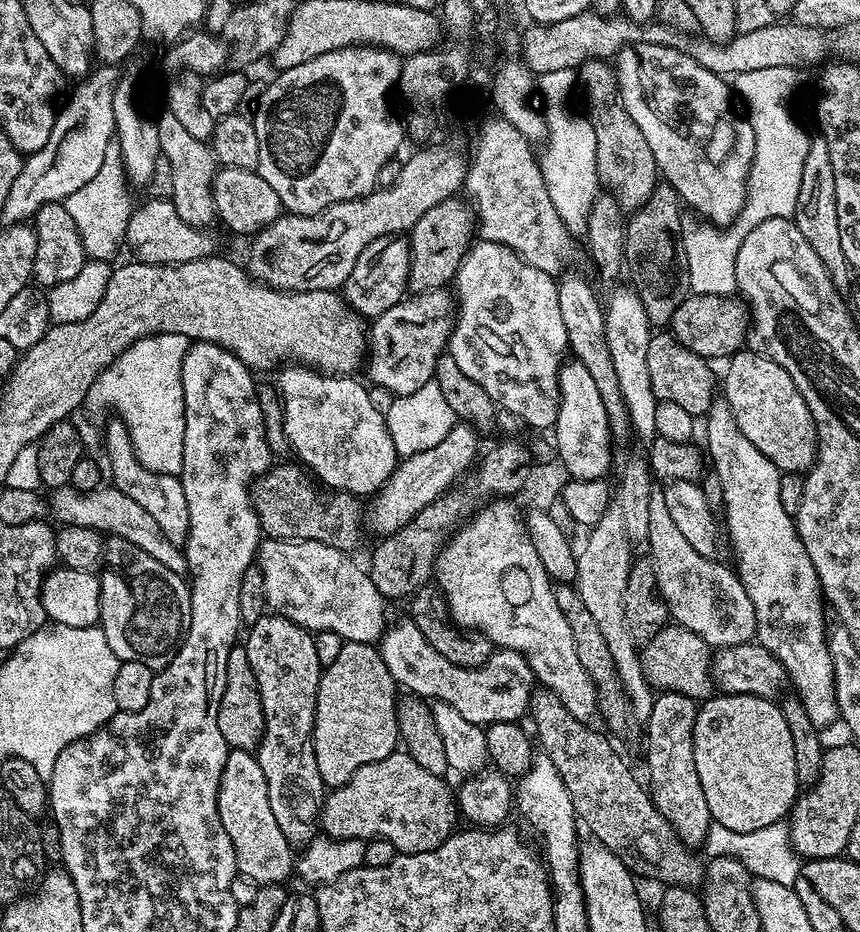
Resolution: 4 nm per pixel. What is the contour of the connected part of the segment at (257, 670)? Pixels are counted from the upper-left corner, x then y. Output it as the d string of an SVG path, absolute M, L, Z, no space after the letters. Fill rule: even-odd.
M265 614L262 616L258 619L258 622L254 622L252 627L247 629L246 636L247 633L248 641L243 641L242 647L246 650L246 654L250 658L250 666L256 675L258 694L262 698L262 714L264 715L264 733L254 755L256 761L262 766L262 774L266 774L266 790L270 794L270 810L274 810L274 819L278 821L278 827L282 830L282 834L286 834L289 844L293 846L305 846L317 835L320 823L320 808L324 805L326 795L326 785L322 782L322 778L318 774L318 762L314 758L314 746L312 745L316 699L318 698L318 686L320 685L320 674L322 671L322 665L318 662L318 650L314 650L314 635L302 626L288 621L286 617L275 614Z

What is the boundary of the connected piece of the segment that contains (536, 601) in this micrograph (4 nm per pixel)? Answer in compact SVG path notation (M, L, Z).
M508 498L485 503L471 520L460 525L448 537L448 543L440 549L440 556L436 560L435 583L444 593L448 612L459 627L486 634L497 649L509 648L521 652L537 681L558 694L558 698L562 698L562 706L566 706L574 718L585 722L595 721L598 716L596 687L578 659L578 650L574 650L574 634L570 634L566 617L562 615L562 610L558 610L554 581L546 574L546 566L542 566L542 558L538 558L538 550L534 550L534 542L528 533L527 523L522 519L522 512L520 516L512 503Z

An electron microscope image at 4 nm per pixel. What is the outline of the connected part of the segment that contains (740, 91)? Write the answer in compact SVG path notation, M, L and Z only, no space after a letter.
M770 66L770 70L746 70L746 74L738 74L734 77L734 92L744 99L744 104L748 107L747 119L754 130L754 158L752 165L748 171L748 189L746 190L746 198L742 210L738 214L738 218L732 224L724 227L715 224L709 224L700 218L685 219L682 224L682 264L688 267L688 280L686 276L686 284L689 289L697 296L732 296L736 292L736 271L734 270L734 262L738 254L738 246L742 246L742 242L746 238L746 234L750 234L750 230L754 230L754 226L758 226L762 222L766 222L770 218L778 218L779 216L795 217L796 203L798 202L798 186L802 182L802 165L806 163L806 154L808 153L809 133L804 133L804 128L800 124L796 124L796 120L792 117L792 112L788 109L788 103L792 100L792 95L796 92L796 75L797 69L787 68L786 66Z

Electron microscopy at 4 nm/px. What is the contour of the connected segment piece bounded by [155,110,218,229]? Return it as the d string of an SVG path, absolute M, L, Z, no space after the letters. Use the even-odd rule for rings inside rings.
M166 110L155 117L158 130L160 154L170 162L170 170L174 170L174 190L170 197L174 210L178 210L178 218L188 222L192 228L209 227L208 223L216 220L216 207L212 197L212 180L218 171L218 161L212 155L212 149L203 140L191 137L180 125L178 118Z

